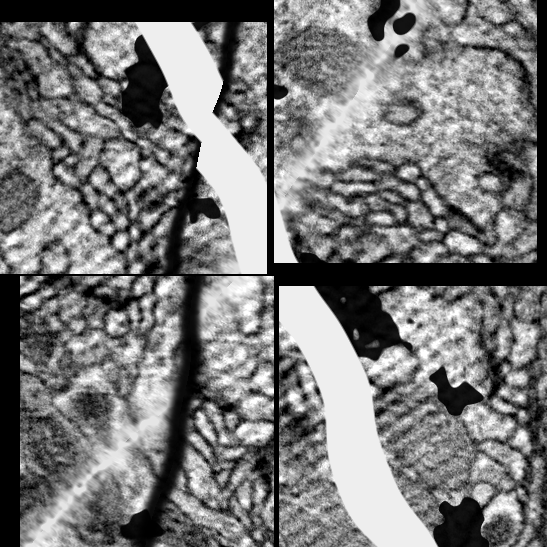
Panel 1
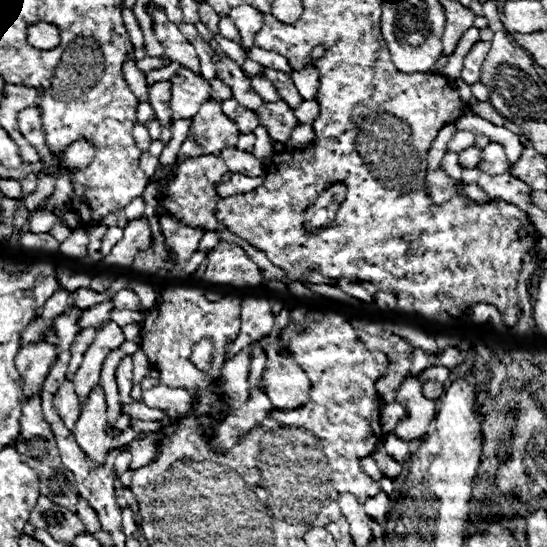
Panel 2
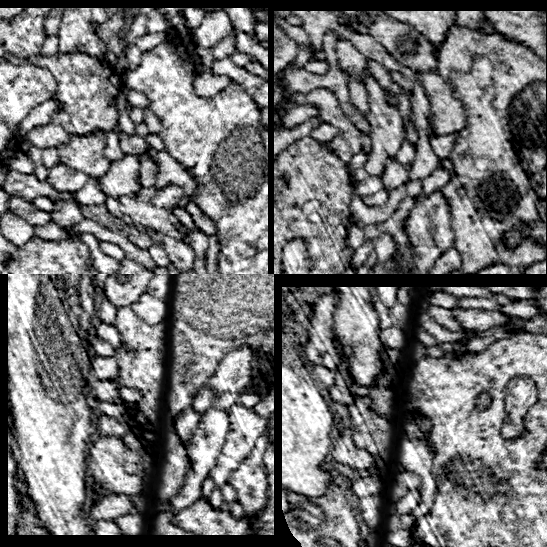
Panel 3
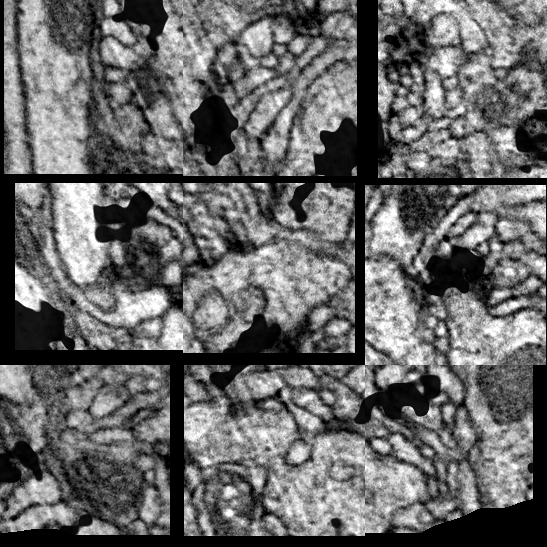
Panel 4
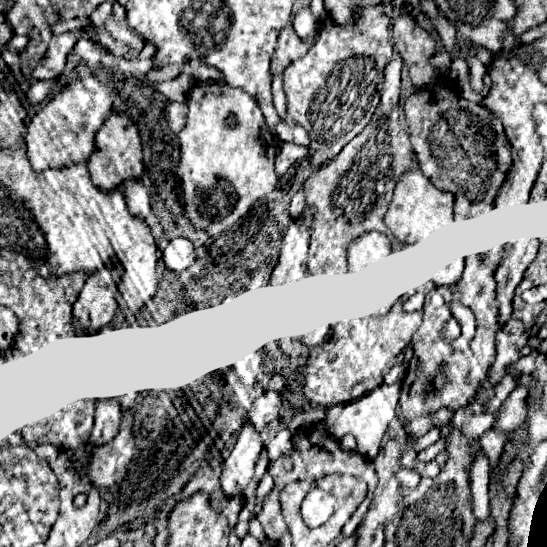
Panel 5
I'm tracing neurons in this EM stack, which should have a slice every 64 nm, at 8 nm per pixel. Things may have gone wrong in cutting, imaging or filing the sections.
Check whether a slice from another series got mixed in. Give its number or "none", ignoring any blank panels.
5

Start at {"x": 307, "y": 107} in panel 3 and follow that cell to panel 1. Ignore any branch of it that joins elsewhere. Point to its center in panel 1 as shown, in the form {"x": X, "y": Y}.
{"x": 222, "y": 454}

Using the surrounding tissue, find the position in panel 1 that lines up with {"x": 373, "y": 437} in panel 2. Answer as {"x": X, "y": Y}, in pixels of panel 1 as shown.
{"x": 488, "y": 376}

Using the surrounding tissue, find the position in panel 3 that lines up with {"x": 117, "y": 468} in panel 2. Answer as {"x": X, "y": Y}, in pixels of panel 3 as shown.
{"x": 313, "y": 50}

